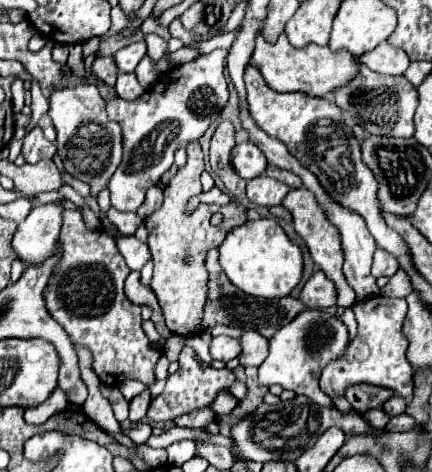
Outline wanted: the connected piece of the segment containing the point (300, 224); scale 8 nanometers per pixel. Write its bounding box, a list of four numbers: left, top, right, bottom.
[281,189,355,309]

